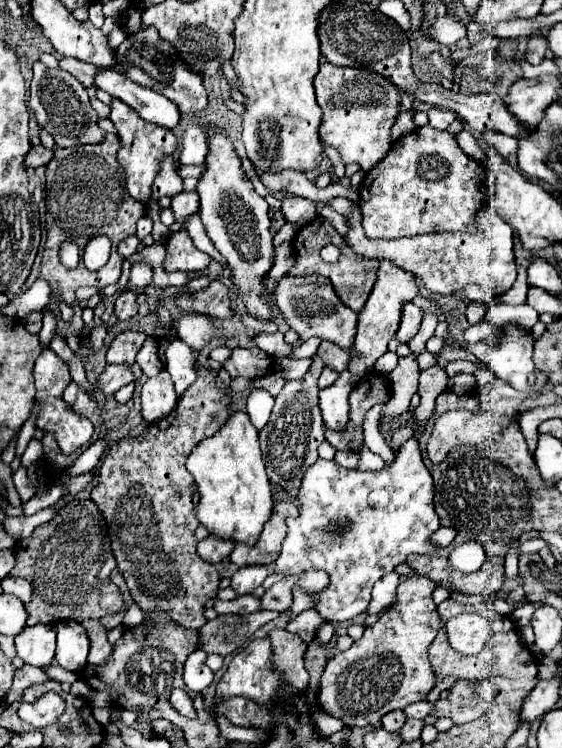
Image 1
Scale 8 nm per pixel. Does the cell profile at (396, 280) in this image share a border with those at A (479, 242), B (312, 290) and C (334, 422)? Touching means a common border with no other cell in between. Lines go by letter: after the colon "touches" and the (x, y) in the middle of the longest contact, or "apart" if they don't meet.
A: touches (401, 269)
B: touches (356, 330)
C: touches (354, 374)

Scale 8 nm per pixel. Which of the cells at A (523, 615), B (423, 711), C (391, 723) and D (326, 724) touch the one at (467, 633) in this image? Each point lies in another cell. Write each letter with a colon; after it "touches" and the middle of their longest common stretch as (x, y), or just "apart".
A: apart
B: touches (413, 703)
C: touches (387, 713)
D: touches (332, 714)

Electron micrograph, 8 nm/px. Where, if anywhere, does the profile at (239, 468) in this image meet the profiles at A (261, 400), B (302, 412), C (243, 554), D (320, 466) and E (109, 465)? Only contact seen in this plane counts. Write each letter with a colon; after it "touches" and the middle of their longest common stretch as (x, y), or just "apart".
A: touches (250, 421)
B: touches (263, 460)
C: touches (262, 526)
D: apart
E: touches (191, 473)

